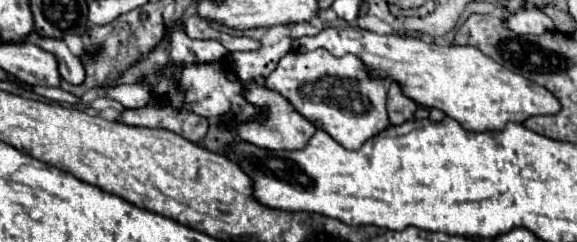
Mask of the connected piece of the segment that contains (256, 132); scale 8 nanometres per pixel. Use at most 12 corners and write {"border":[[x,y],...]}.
{"border":[[258,81],[246,99],[266,115],[242,123],[236,135],[270,151],[298,151],[316,127]]}

